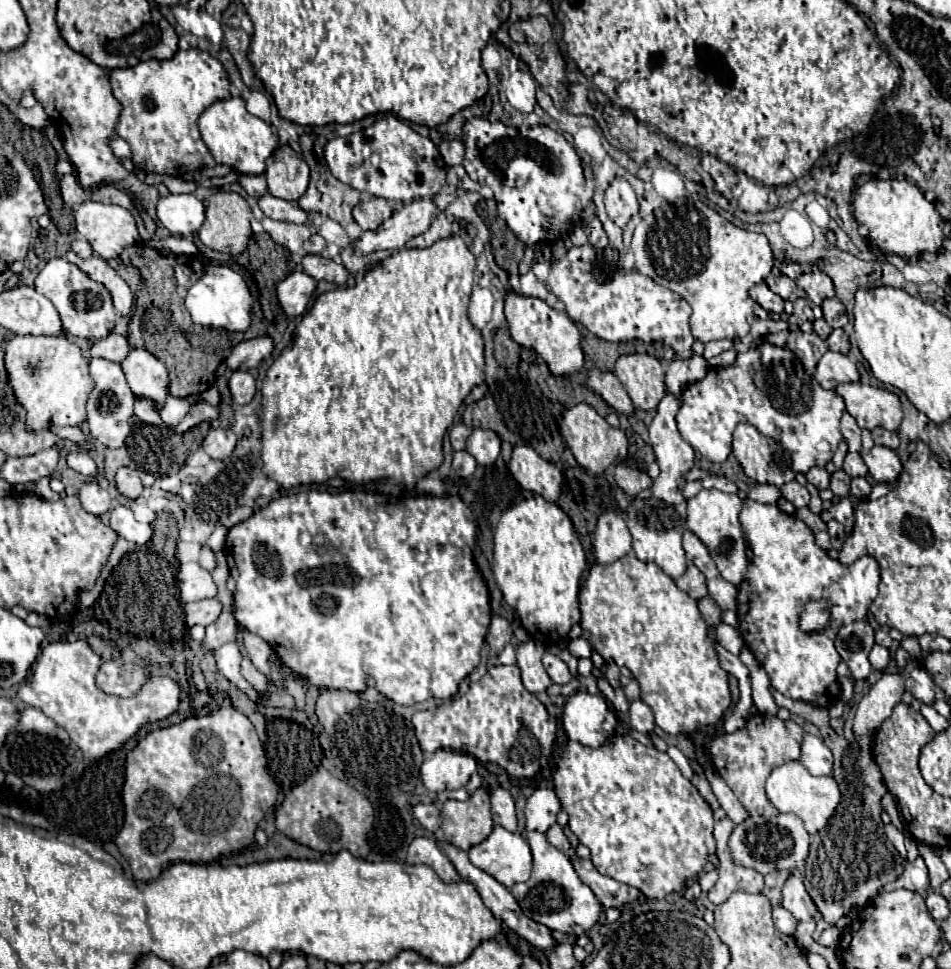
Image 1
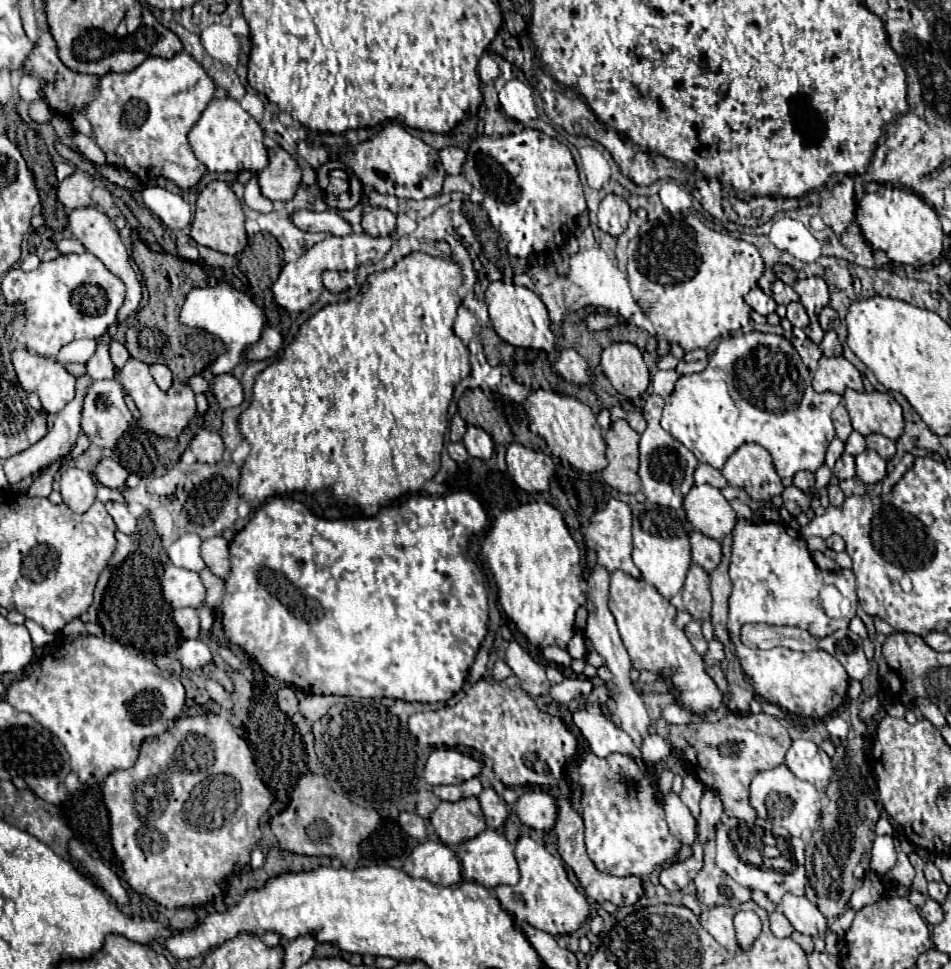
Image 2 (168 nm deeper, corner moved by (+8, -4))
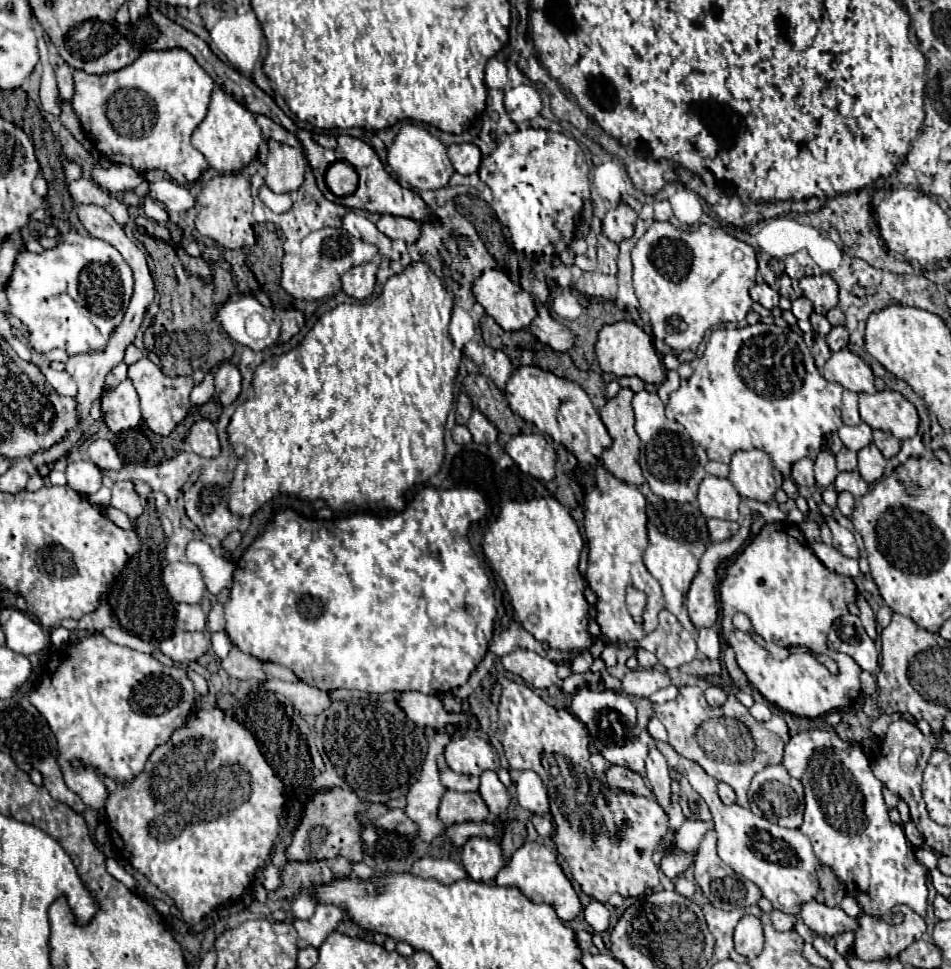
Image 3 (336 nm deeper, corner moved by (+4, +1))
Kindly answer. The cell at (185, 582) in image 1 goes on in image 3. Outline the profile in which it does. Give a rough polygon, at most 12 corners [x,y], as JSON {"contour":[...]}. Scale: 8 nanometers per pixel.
{"contour":[[173,562],[163,582],[175,602],[199,604],[205,594],[195,564]]}

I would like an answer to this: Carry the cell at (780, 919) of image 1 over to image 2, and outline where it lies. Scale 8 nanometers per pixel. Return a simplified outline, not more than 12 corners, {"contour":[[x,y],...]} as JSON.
{"contour":[[773,911],[771,931],[775,937],[789,937],[791,923],[783,913]]}

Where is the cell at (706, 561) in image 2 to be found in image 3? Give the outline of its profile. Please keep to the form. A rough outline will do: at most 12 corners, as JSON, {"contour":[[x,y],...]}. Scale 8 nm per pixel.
{"contour":[[707,520],[711,540],[731,538],[739,530],[737,522]]}

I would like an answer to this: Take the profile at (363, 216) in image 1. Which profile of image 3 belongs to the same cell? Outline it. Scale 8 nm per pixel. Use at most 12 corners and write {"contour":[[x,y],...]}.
{"contour":[[381,216],[377,228],[391,240],[417,242],[419,222],[403,216]]}

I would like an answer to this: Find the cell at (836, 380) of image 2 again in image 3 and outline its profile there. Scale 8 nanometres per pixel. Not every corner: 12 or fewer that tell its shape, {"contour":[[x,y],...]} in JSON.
{"contour":[[849,348],[823,368],[829,382],[877,392],[871,368]]}

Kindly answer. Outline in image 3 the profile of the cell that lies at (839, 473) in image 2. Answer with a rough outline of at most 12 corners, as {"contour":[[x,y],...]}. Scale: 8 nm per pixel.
{"contour":[[841,448],[835,458],[839,470],[857,470],[857,454]]}

